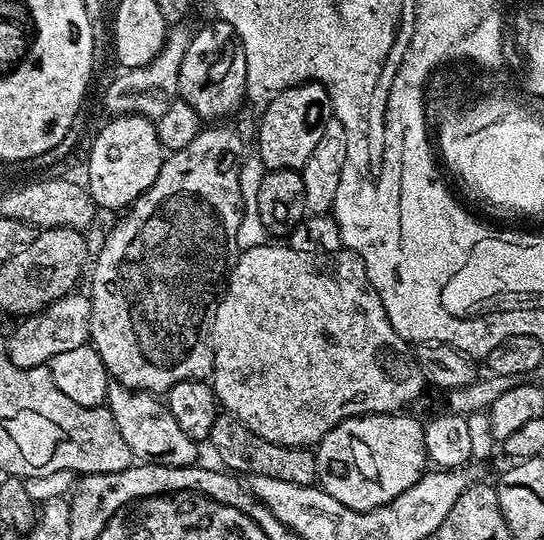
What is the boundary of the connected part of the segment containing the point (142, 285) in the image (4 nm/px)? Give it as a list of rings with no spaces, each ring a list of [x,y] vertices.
[[[229,124],[206,125],[197,133],[195,140],[191,140],[191,144],[187,144],[187,148],[172,151],[162,161],[159,176],[155,176],[155,184],[151,184],[151,188],[147,188],[147,192],[143,192],[135,199],[133,205],[128,207],[127,213],[124,215],[126,218],[106,236],[105,243],[101,246],[101,251],[98,254],[96,251],[95,261],[91,266],[91,274],[93,270],[93,294],[91,293],[88,341],[99,352],[110,379],[116,385],[125,386],[128,390],[161,396],[175,384],[205,380],[213,373],[213,347],[206,339],[205,342],[201,339],[201,321],[204,318],[206,321],[207,318],[205,302],[211,301],[210,303],[212,303],[218,297],[219,287],[222,285],[223,279],[231,266],[229,245],[232,244],[233,237],[241,230],[241,186],[243,187],[241,177],[241,167],[243,165],[241,134],[235,127],[225,125]]]

